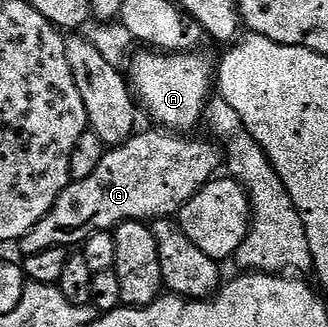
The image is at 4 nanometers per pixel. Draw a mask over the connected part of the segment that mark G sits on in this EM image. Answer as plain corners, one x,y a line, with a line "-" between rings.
139,131
128,142
111,147
100,166
96,166
96,174
71,182
60,198
56,198
52,210
22,237
21,255
28,257
40,254
40,250
81,245
93,232
109,232
125,220
153,222
173,217
204,185
215,179
214,171
223,167
224,153
217,143
197,140
194,134
154,131
158,132

